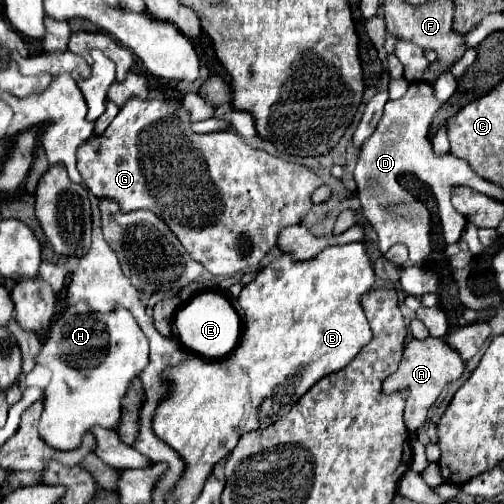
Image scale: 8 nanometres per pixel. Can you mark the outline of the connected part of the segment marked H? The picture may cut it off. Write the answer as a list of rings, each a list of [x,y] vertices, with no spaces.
[[[86,302],[66,306],[52,322],[36,364],[52,370],[52,380],[44,388],[44,410],[40,416],[40,436],[56,450],[74,450],[84,432],[94,424],[116,428],[120,420],[120,402],[134,376],[148,364],[148,340],[132,314],[116,306],[108,314],[82,310]]]

